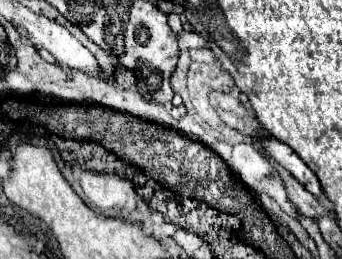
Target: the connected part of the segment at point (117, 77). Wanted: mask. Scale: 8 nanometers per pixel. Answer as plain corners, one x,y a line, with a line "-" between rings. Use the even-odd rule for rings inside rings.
116,68
114,74
112,74
112,78
114,78
114,82
116,82
118,86
122,86
122,88
130,88
130,86
136,84
136,76
134,76
134,72
128,70
128,68
124,68
124,70

